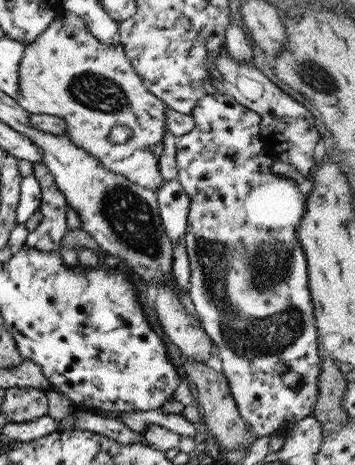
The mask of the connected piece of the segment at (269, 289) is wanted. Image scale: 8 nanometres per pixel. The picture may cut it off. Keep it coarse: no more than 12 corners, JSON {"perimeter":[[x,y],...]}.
{"perimeter":[[260,117],[175,137],[188,303],[240,419],[313,412],[318,331]]}

